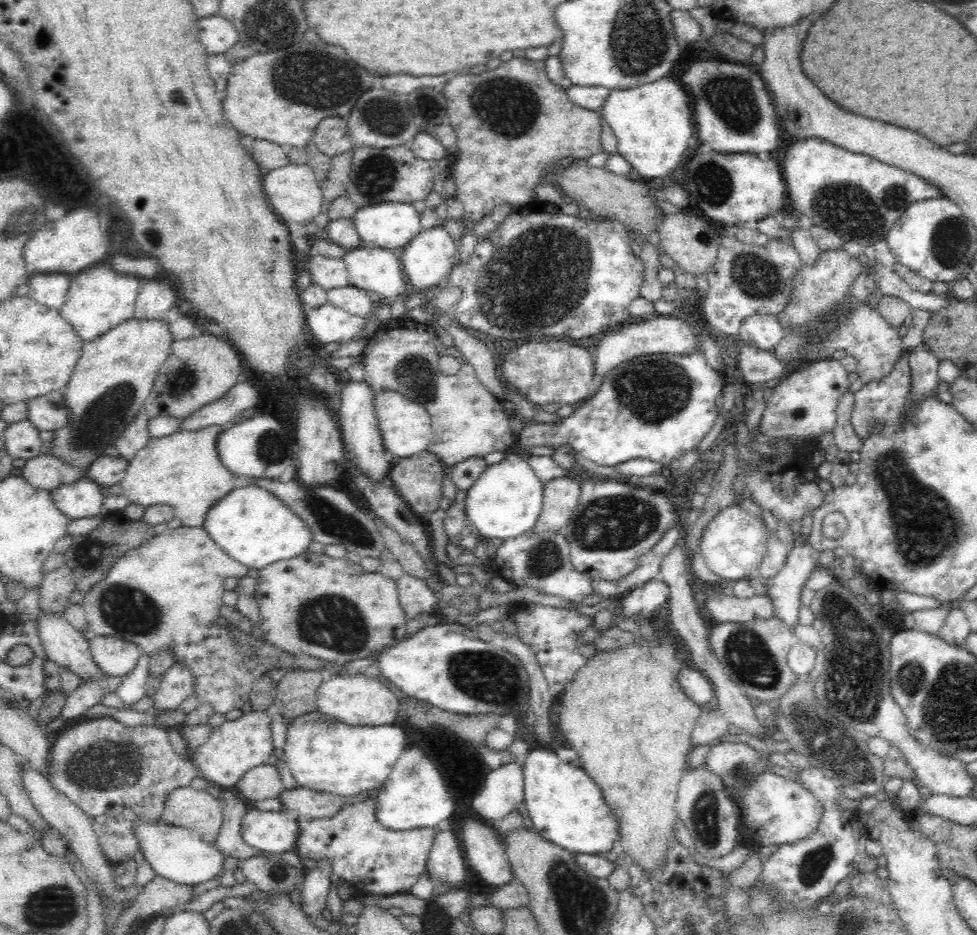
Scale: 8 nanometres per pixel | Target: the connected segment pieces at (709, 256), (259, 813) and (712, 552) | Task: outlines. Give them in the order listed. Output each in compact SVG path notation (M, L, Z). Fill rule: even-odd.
M684 213L662 214L661 225L657 228L659 234L659 244L661 250L690 275L698 278L706 275L708 270L714 266L714 262L718 260L717 252L721 241L721 236L716 230L699 216L688 216Z
M247 810L241 820L241 835L253 849L271 853L293 850L298 838L297 820L290 820L281 811Z
M737 504L728 506L712 518L703 531L699 550L705 558L708 568L728 580L747 580L756 575L760 561L764 558L770 530L765 526L761 516L751 515Z

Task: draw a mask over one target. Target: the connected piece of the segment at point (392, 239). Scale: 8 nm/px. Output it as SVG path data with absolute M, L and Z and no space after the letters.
M379 202L362 206L352 216L361 246L403 248L421 230L420 213L411 203Z

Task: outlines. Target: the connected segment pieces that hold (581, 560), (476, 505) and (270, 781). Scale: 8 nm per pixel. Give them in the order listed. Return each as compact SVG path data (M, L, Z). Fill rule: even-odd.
M591 475L591 479L579 483L581 496L578 507L572 513L570 522L559 531L569 543L571 563L574 569L591 579L602 579L615 583L636 570L639 558L656 545L665 536L669 527L677 525L678 514L676 504L664 496L662 491L652 490L645 486L630 483L599 480Z
M505 453L504 459L488 466L474 482L467 491L463 506L469 523L479 533L478 539L496 538L506 541L532 531L540 516L543 497L543 483L535 476L528 462L518 454Z
M263 764L244 772L232 789L246 799L259 801L278 798L284 788L277 767Z

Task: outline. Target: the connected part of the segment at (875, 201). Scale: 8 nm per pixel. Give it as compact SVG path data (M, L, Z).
M814 137L797 140L794 146L788 148L786 158L784 158L784 168L781 171L791 195L791 208L795 212L806 215L812 224L834 231L842 237L844 243L851 240L852 242L866 240L866 244L868 244L872 240L872 244L875 244L885 238L909 204L919 200L942 197L942 193L936 185L928 183L914 173L902 171L900 168L871 159L870 156L864 154L838 148L830 141Z

